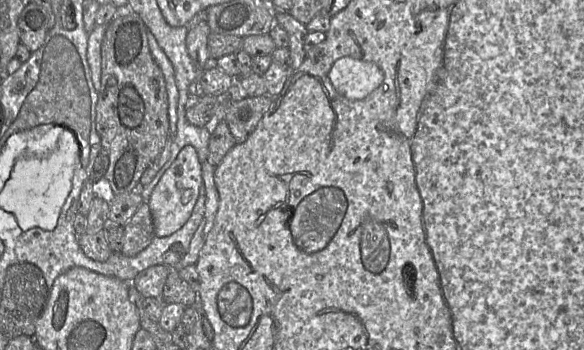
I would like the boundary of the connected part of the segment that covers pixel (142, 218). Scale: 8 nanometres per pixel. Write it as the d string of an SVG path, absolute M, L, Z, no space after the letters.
M143 202L124 225L121 254L133 257L143 251L154 239L153 219L148 202Z

